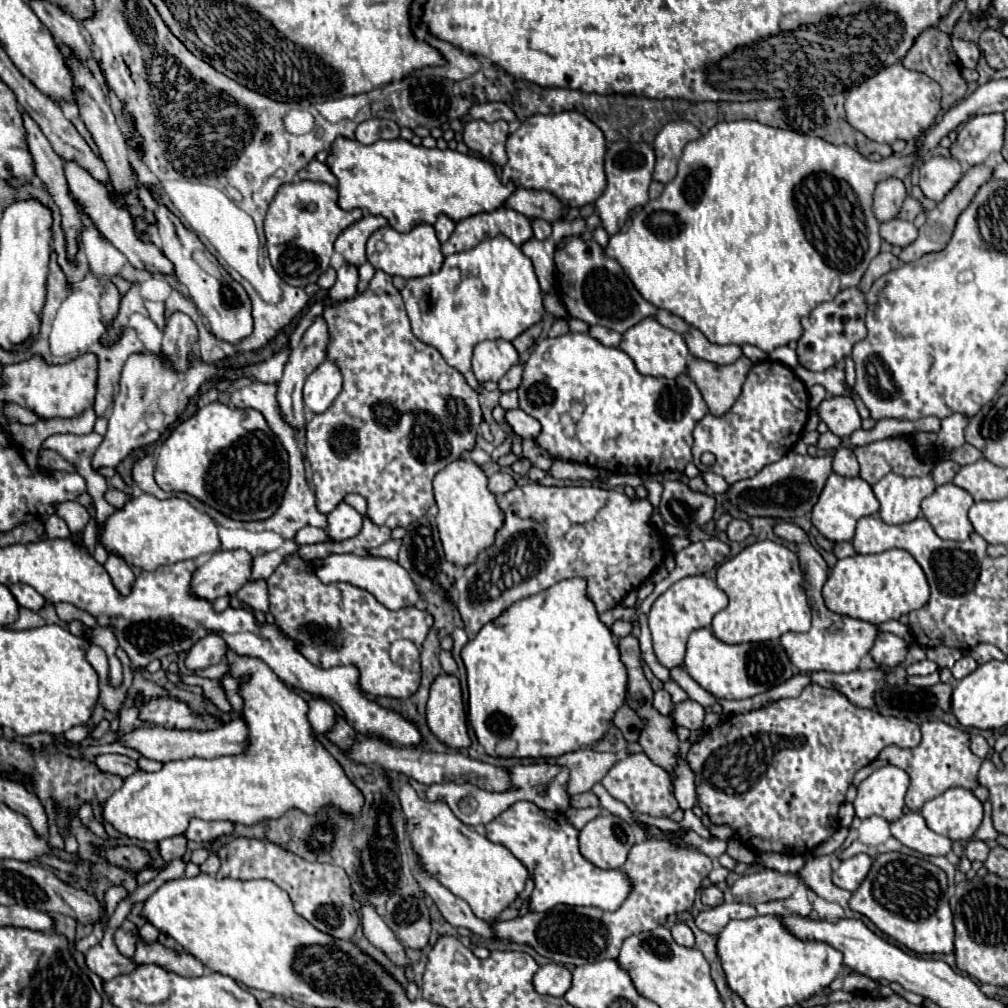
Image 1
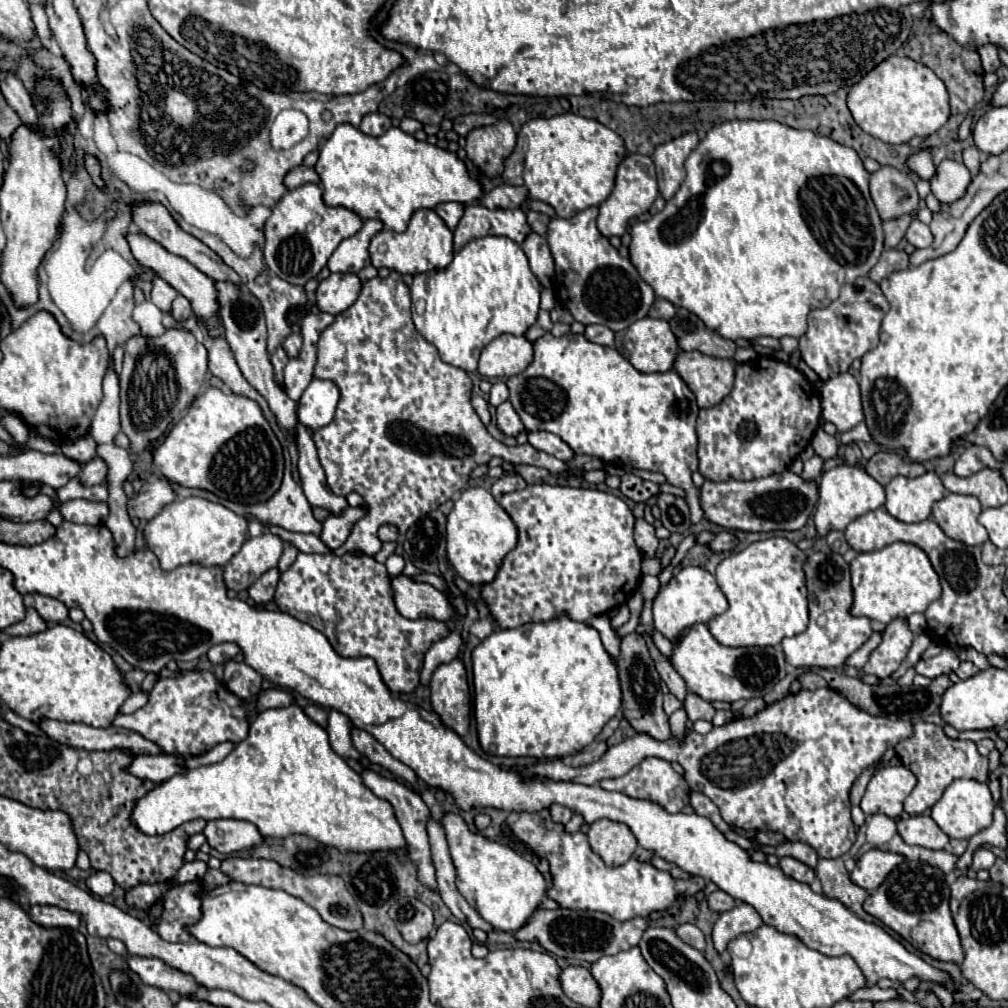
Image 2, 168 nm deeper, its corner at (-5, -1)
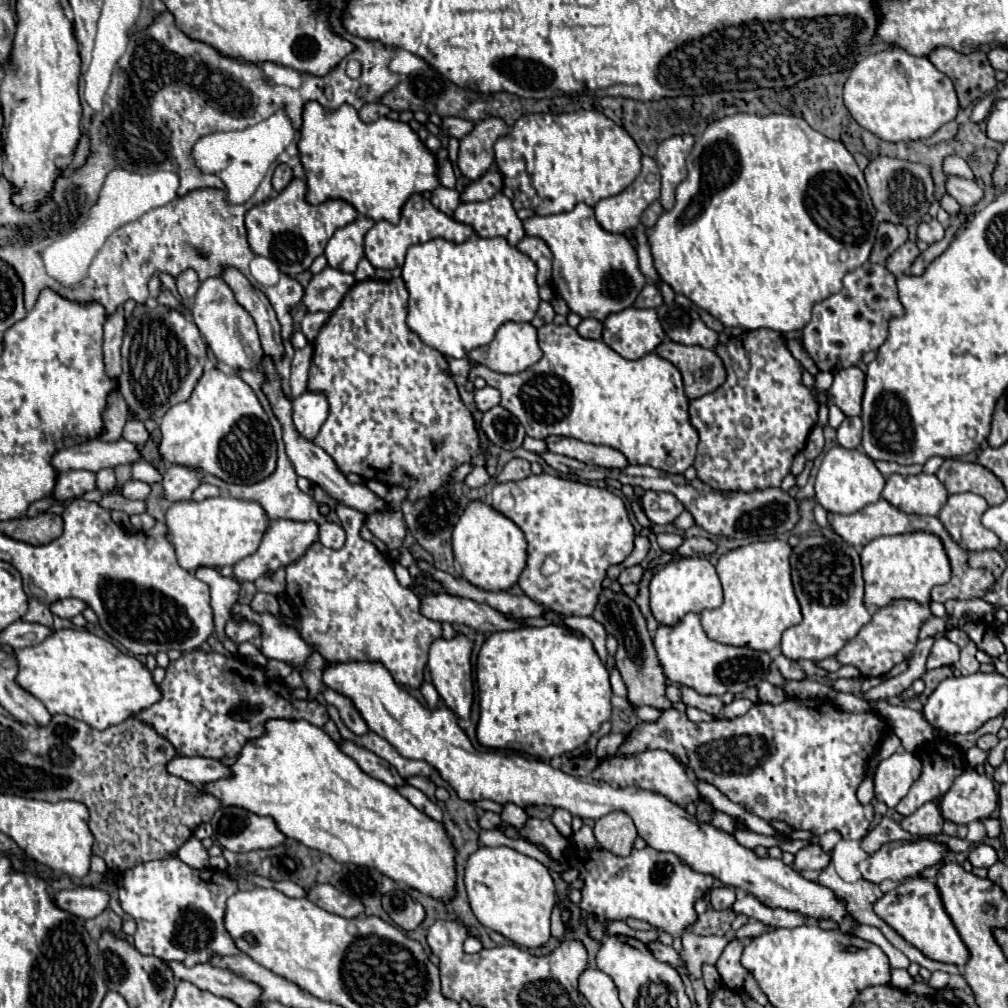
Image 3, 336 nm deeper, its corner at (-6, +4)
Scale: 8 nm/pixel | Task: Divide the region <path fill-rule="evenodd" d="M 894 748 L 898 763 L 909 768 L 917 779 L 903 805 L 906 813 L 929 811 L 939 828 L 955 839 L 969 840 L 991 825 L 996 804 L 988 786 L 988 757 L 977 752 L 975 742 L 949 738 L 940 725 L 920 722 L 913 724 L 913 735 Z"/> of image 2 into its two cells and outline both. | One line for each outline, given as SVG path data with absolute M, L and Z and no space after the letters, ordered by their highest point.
M931 722L914 723L913 735L905 738L905 741L900 741L894 748L898 763L909 768L917 779L915 788L903 805L904 811L909 815L919 815L930 811L945 789L957 779L986 783L990 778L988 757L977 752L975 742L949 738L940 725L931 724Z
M957 779L945 789L939 801L931 807L929 812L939 828L950 838L969 840L981 829L991 825L996 807L993 800L988 782Z

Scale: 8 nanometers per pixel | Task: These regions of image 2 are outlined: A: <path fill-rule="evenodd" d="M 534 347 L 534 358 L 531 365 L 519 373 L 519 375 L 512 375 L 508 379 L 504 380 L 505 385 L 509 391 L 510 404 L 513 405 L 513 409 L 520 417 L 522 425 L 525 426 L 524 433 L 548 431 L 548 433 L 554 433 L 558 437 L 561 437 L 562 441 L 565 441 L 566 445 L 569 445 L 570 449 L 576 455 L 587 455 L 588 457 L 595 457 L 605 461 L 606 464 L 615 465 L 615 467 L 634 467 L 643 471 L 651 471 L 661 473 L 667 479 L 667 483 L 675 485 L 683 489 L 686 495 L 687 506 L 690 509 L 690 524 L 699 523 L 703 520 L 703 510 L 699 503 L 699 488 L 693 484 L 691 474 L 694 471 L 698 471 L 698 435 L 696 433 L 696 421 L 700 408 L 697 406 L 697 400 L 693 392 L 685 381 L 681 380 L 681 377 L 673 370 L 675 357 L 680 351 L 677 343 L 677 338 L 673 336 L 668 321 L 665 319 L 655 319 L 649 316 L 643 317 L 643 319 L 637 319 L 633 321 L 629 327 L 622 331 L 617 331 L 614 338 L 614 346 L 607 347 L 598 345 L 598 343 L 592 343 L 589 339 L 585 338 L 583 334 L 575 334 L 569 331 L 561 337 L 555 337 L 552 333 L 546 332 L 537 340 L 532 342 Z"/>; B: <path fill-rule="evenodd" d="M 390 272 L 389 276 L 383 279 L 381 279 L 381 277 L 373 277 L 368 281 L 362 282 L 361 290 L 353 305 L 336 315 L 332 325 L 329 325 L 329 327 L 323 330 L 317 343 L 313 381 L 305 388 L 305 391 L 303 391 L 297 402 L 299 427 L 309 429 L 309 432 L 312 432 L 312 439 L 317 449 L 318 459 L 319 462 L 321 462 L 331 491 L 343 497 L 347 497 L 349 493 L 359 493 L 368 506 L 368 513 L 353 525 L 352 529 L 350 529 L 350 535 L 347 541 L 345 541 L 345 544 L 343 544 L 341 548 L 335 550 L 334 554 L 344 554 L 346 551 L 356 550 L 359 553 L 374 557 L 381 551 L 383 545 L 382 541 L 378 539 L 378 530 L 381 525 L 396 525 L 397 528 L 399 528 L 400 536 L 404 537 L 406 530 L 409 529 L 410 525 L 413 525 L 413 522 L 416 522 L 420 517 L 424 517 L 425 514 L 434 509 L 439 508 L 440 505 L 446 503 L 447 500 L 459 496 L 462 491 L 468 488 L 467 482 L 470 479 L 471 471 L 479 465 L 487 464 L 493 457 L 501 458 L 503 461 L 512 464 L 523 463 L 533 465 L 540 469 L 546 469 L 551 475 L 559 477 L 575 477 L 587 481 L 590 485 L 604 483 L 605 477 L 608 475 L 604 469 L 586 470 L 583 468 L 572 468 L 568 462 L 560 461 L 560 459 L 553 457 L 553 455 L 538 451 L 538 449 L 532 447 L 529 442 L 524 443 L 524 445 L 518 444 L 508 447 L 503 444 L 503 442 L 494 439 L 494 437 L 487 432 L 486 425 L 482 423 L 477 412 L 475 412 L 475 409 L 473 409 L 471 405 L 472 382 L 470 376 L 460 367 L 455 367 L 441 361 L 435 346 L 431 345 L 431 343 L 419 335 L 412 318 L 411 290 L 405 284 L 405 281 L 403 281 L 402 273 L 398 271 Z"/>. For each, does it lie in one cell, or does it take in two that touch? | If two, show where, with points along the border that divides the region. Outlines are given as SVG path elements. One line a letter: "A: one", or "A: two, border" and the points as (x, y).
A: two, border (614, 345), (621, 354), (642, 372), (672, 370)
B: two, border (313, 378), (330, 380), (337, 387), (339, 396), (332, 419), (312, 432)

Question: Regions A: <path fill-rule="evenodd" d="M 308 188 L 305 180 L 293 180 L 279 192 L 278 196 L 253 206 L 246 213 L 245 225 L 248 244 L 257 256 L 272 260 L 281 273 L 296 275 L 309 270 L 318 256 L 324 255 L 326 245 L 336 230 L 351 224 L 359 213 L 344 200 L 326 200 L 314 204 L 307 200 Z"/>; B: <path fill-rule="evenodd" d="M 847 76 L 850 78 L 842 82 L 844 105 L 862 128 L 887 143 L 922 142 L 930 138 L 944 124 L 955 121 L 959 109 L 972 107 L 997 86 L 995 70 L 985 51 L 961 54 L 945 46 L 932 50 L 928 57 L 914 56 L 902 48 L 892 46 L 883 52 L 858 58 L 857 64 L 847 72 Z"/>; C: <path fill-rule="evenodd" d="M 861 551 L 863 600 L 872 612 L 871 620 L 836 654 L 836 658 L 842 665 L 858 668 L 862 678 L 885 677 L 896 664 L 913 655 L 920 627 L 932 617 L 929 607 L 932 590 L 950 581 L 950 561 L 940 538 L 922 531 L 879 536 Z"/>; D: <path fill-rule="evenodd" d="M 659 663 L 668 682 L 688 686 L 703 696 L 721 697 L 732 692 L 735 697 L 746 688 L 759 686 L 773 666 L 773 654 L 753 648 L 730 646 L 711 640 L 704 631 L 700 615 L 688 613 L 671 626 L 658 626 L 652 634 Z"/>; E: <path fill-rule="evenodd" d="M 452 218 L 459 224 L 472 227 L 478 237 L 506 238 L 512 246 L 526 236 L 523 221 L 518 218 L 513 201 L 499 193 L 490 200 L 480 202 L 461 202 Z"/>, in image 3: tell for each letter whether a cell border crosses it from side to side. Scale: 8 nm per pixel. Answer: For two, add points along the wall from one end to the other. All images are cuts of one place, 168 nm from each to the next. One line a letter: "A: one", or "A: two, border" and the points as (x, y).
A: one
B: two, border (928, 57), (927, 59), (952, 82), (959, 108)
C: two, border (928, 606), (922, 605), (913, 599), (897, 599), (882, 607), (877, 607), (872, 612)
D: one
E: one

